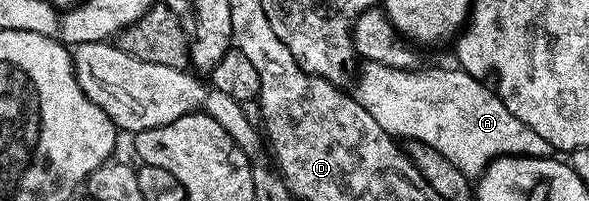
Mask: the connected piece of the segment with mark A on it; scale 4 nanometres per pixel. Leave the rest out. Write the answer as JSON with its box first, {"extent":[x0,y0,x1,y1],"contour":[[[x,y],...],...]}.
{"extent":[355,62,554,177],"contour":[[[362,62],[361,76],[357,79],[355,98],[367,113],[371,113],[377,122],[389,135],[401,141],[422,143],[447,157],[451,165],[455,165],[461,172],[470,177],[481,176],[486,167],[495,159],[505,155],[520,155],[526,159],[547,159],[554,154],[554,149],[531,125],[523,125],[507,105],[497,95],[492,86],[486,85],[482,80],[471,77],[465,71],[454,69],[448,71],[445,67],[433,67],[430,71],[414,69],[391,69],[391,65]]]}

